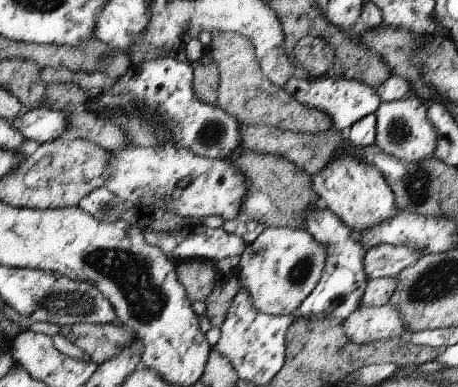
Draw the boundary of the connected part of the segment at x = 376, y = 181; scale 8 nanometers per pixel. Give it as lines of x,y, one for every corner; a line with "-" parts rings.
351,152
337,153
325,169
312,175
311,183
322,204
335,213
354,234
363,233
365,229
371,229
400,212
395,205
395,195
381,172
374,165
355,159

